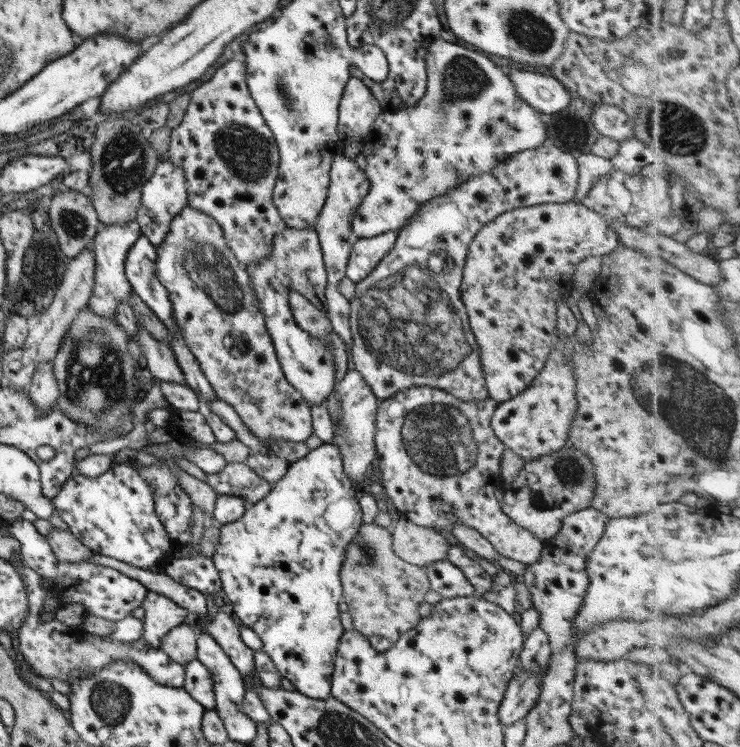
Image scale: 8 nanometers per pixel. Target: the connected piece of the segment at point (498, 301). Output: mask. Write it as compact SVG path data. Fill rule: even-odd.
M571 200L569 203L538 204L538 206L522 207L506 211L504 214L496 216L494 220L490 220L488 224L485 224L472 239L470 246L468 246L468 256L466 256L463 268L460 298L462 298L464 307L466 307L468 322L470 323L472 333L474 333L476 343L478 343L480 363L482 363L482 370L484 371L486 388L488 389L489 396L492 397L494 401L502 402L510 400L516 397L518 393L522 393L528 386L532 385L534 377L542 371L544 365L546 365L548 355L550 355L553 350L553 342L555 341L557 332L556 306L558 306L560 302L568 301L568 296L571 295L574 289L572 274L576 272L576 266L578 266L584 258L588 258L588 256L602 257L604 254L608 254L608 252L614 252L614 250L621 245L615 233L604 213L601 213L600 210L592 210L582 205L582 203L576 203Z

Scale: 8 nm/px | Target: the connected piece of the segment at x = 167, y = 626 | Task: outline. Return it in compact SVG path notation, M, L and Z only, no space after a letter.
M148 591L141 604L144 608L144 632L139 644L142 648L160 648L162 637L174 626L182 624L188 610L178 606L165 594Z

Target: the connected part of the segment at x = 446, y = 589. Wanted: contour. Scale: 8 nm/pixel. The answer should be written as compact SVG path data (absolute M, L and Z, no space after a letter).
M445 558L433 562L426 568L431 589L438 592L442 598L460 598L474 596L474 589L452 562Z

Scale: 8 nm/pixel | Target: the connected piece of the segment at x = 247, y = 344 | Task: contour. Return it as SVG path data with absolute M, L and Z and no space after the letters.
M184 207L173 218L164 242L156 246L154 269L160 283L170 295L176 327L180 329L180 335L198 360L216 397L234 408L250 433L263 446L269 448L274 441L305 443L313 435L310 405L306 403L302 393L286 380L247 269L230 250L218 222L200 210Z

